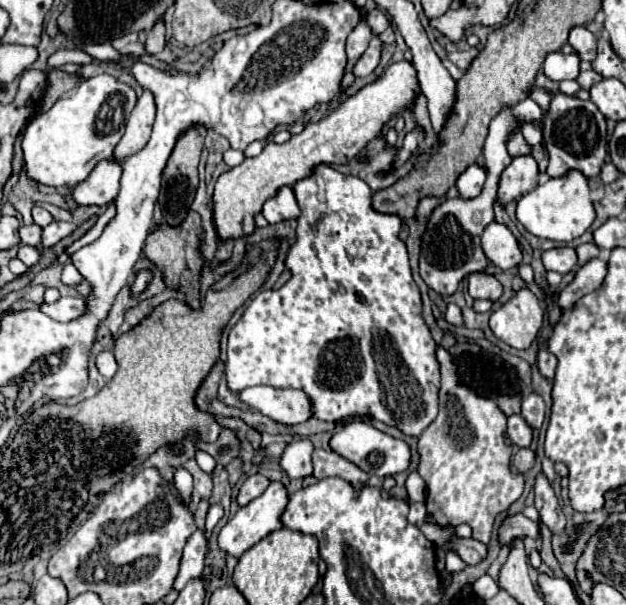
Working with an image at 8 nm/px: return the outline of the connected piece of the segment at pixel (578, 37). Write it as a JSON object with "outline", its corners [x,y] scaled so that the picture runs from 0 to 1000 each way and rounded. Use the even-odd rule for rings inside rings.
{"outline":[[[919,45],[909,55],[909,71],[925,84],[928,98],[947,101],[954,94],[954,61],[935,45]]]}

